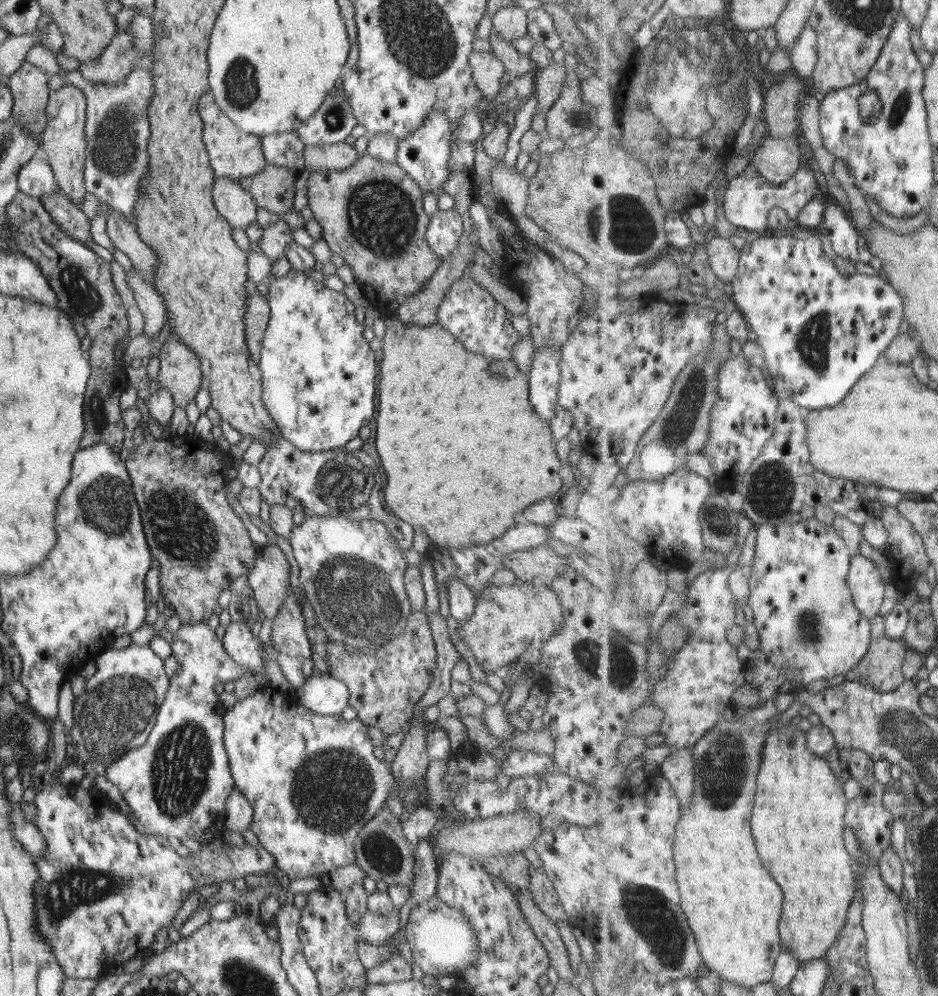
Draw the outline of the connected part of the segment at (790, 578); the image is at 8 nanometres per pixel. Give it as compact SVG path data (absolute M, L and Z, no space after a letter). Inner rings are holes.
M817 516L800 522L762 525L752 579L751 607L755 622L762 634L762 649L753 653L755 677L753 684L766 700L778 700L787 692L799 692L817 680L848 674L868 656L873 646L873 619L866 617L856 605L849 576L853 567L853 554L844 536Z

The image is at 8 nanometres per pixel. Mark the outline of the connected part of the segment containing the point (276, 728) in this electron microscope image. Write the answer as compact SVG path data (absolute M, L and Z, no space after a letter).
M267 686L258 688L255 694L237 700L232 710L225 710L223 721L225 726L223 743L229 758L230 774L234 779L235 788L246 796L254 812L250 830L256 834L260 845L276 857L276 865L280 871L287 873L286 876L291 880L320 876L338 867L355 864L356 852L354 850L354 842L362 826L369 820L372 820L378 814L378 810L382 810L382 806L385 806L386 800L392 794L394 794L394 798L398 798L398 802L406 802L406 794L410 794L410 789L402 788L402 782L392 775L390 764L374 756L373 750L375 745L372 744L373 742L370 740L367 732L370 725L364 724L358 718L346 720L342 718L341 714L330 716L316 714L303 703L292 702L282 692Z

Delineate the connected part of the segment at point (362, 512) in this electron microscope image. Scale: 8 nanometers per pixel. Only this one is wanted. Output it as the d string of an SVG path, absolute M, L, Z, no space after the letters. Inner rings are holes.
M274 434L257 467L261 474L260 496L270 507L282 504L292 512L304 512L306 517L378 520L388 528L402 550L410 550L413 548L413 527L388 512L376 492L382 468L374 450L374 446L336 446L325 452L301 452L284 437L275 437Z

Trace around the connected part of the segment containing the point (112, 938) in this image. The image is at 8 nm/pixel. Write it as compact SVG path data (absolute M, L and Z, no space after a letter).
M44 788L35 795L33 803L36 805L37 819L34 824L42 832L48 851L44 857L35 858L35 866L39 875L39 880L33 887L35 930L43 937L43 942L51 947L51 952L56 956L62 972L67 978L94 980L100 978L103 973L107 973L117 964L124 964L130 958L134 958L141 951L150 947L154 942L156 931L162 927L170 927L182 904L180 899L182 894L193 891L194 882L189 876L188 857L180 856L171 846L166 836L152 836L152 834L142 834L138 832L126 815L111 801L102 796L96 796L98 806L82 806L74 800L74 806L44 806Z

